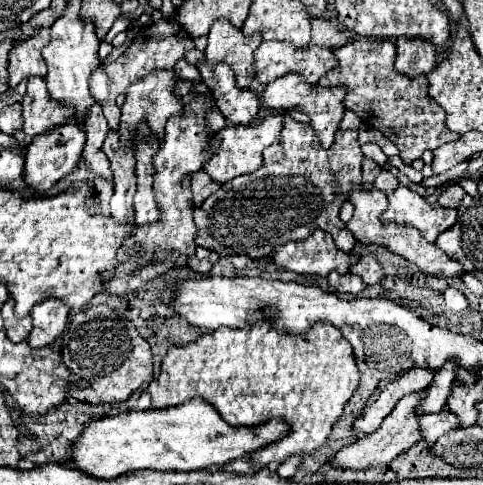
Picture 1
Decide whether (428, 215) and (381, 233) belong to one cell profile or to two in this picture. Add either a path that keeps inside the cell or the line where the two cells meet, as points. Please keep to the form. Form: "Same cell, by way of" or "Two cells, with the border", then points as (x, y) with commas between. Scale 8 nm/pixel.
Two cells, with the border (388, 195), (388, 208), (383, 212), (381, 220), (384, 223), (414, 226), (427, 242), (435, 243)

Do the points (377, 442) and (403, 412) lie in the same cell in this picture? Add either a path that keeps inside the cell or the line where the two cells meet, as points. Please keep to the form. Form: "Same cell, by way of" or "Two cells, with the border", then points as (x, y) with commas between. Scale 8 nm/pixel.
Same cell, by way of (391, 423)

